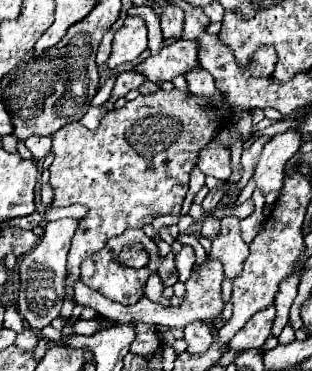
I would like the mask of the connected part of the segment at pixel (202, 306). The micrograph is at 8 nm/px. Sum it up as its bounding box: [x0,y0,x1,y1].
[74,261,224,327]

